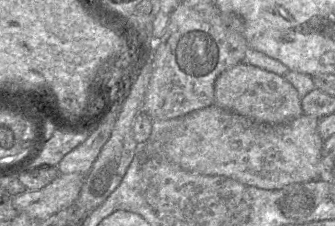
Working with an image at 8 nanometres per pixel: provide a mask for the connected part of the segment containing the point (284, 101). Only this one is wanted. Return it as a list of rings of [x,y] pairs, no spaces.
[[[239,62],[217,77],[214,104],[265,124],[286,123],[304,114],[297,90],[284,76],[244,62]]]

